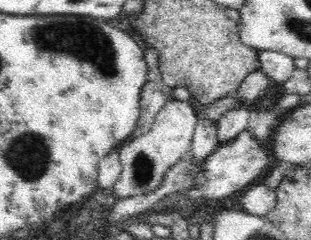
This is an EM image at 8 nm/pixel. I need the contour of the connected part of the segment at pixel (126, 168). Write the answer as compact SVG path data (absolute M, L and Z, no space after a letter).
M168 101L157 114L149 132L131 137L117 149L121 159L122 173L112 192L119 199L153 192L163 184L165 174L192 150L192 136L198 117L189 101Z

